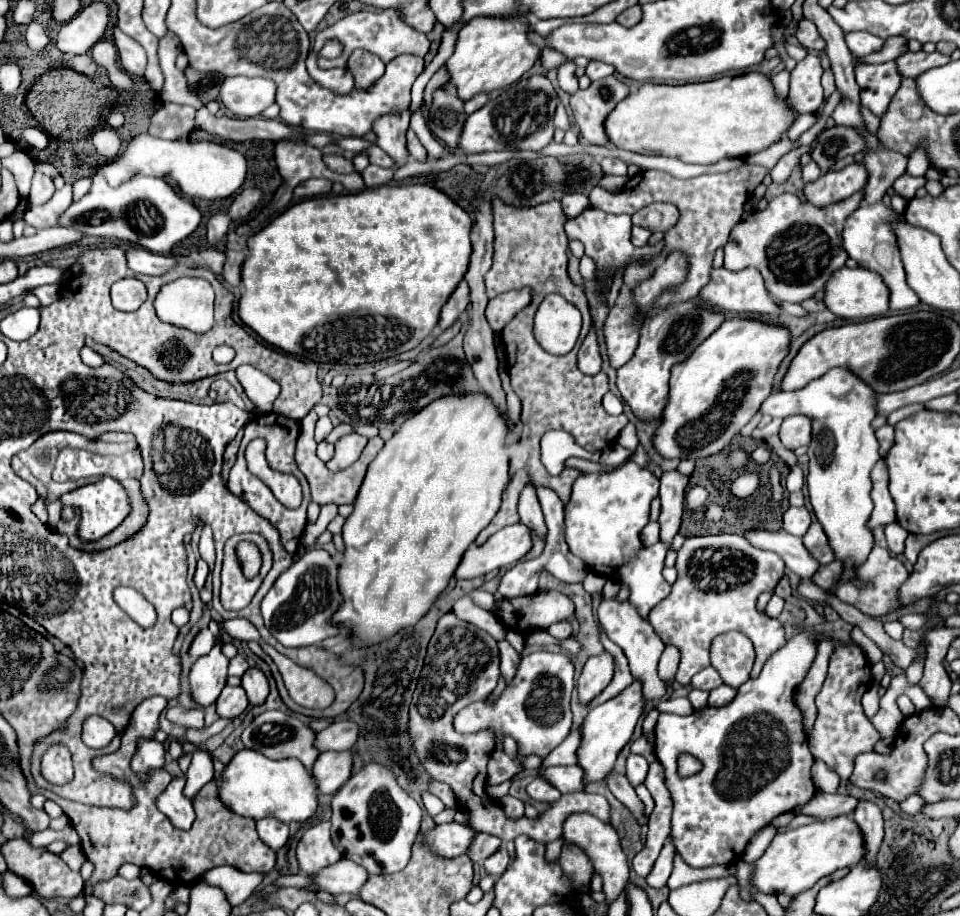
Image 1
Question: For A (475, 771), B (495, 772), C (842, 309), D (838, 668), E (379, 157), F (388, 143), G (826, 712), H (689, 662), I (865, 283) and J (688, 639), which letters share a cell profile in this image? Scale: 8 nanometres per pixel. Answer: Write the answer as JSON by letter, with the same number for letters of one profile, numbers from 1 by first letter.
{"A":1,"B":2,"C":3,"D":4,"E":5,"F":6,"G":4,"H":7,"I":3,"J":7}

